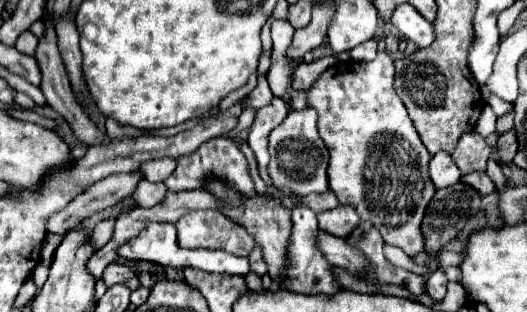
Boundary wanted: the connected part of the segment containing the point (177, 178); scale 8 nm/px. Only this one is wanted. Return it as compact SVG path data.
M221 137L221 139L209 139L207 143L203 143L197 153L193 153L191 157L179 157L179 165L177 169L173 171L171 177L167 177L165 185L169 191L187 191L187 189L197 189L197 187L203 187L203 181L207 175L215 175L231 185L235 185L237 191L245 193L245 195L253 195L255 193L255 187L253 187L253 181L249 177L249 171L247 171L247 159L245 155L239 151L239 147L235 143L231 143L231 139L227 137Z

